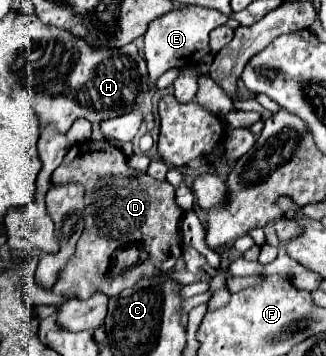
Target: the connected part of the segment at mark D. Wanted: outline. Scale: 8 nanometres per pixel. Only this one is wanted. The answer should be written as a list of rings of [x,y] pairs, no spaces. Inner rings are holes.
[[[102,141],[108,149],[94,151],[92,143],[72,147],[62,165],[54,171],[54,181],[76,181],[88,189],[88,213],[86,227],[78,239],[76,251],[70,261],[62,267],[58,281],[52,289],[56,293],[76,293],[80,299],[88,299],[94,293],[114,297],[124,289],[136,285],[140,277],[148,277],[158,271],[168,271],[176,265],[182,255],[180,243],[180,219],[182,207],[174,201],[174,187],[168,181],[154,181],[146,173],[136,173],[128,167],[124,153],[118,147]],[[142,243],[148,251],[146,261],[134,269],[126,269],[120,275],[110,273],[112,253],[120,247]],[[168,261],[168,265],[164,265]]]

